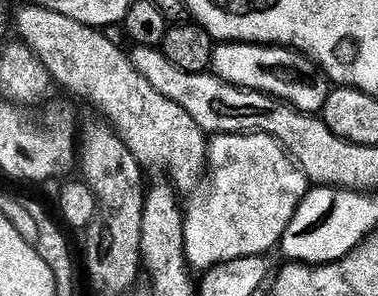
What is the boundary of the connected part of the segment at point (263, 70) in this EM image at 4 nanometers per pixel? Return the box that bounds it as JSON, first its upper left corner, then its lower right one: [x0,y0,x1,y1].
[212,42,331,115]

